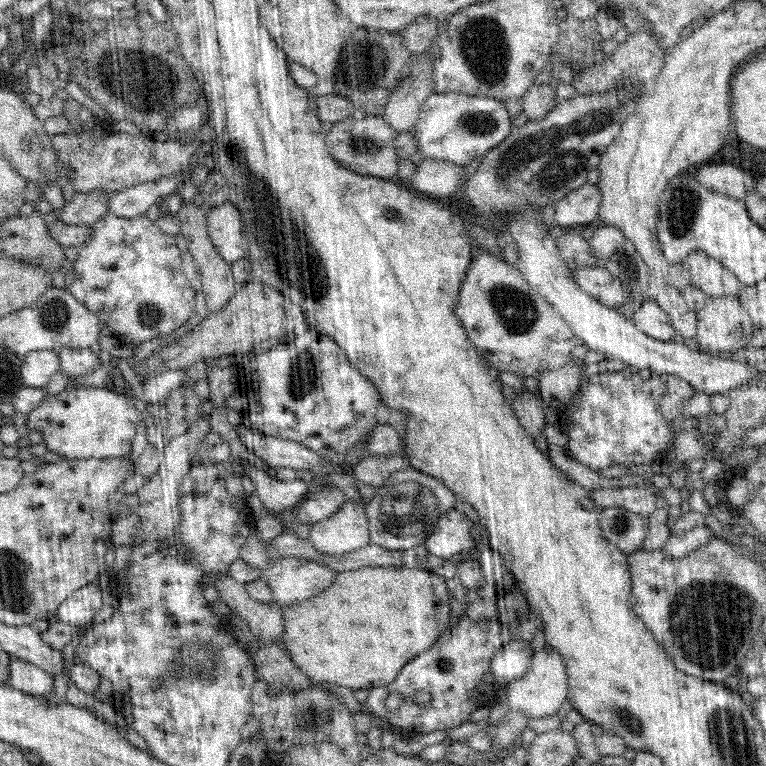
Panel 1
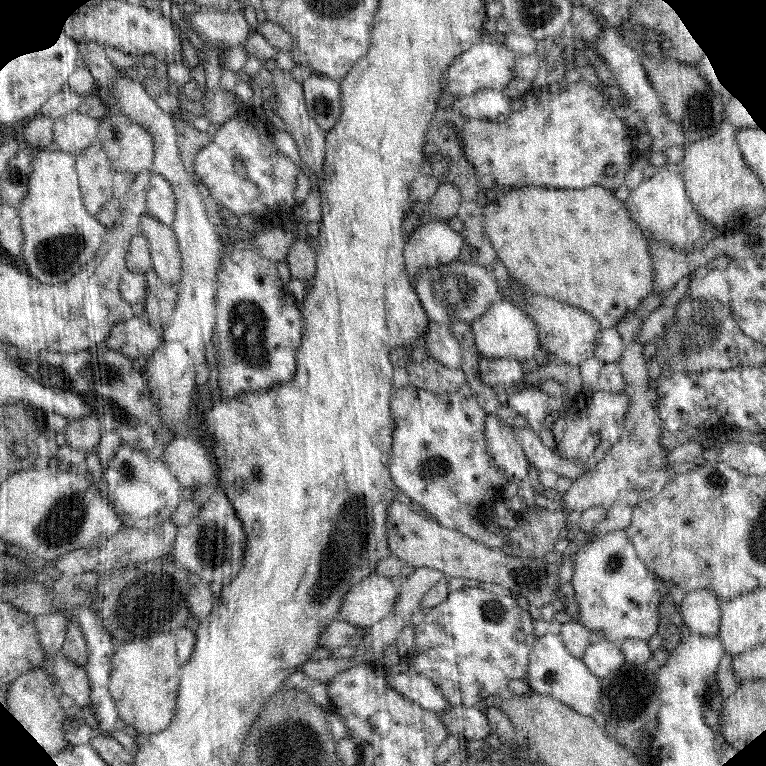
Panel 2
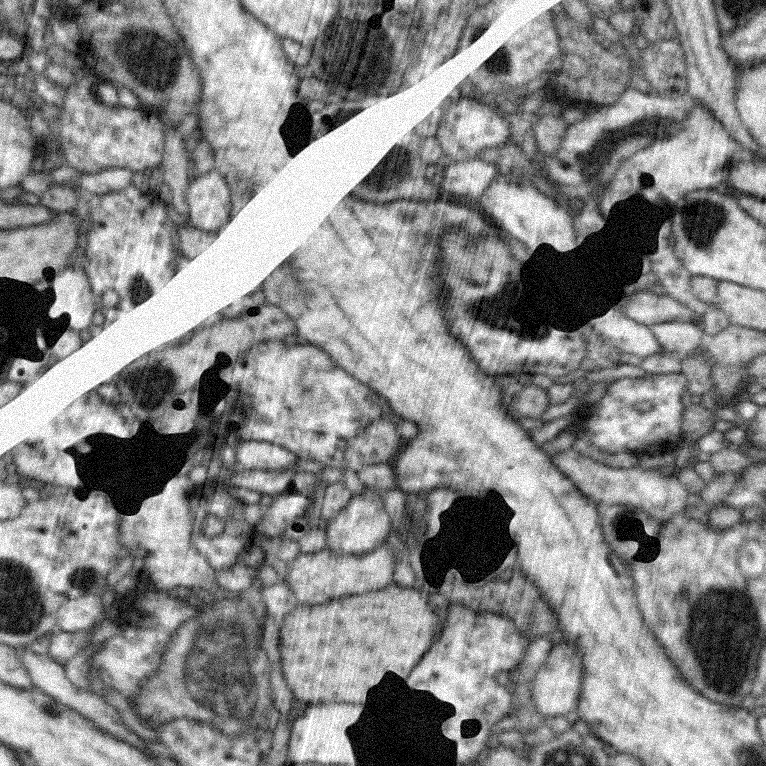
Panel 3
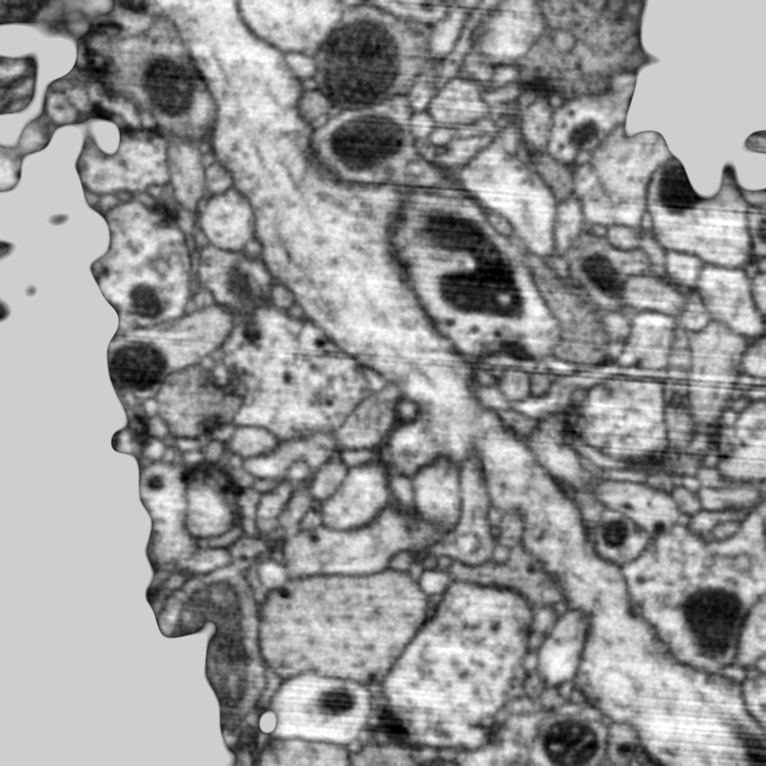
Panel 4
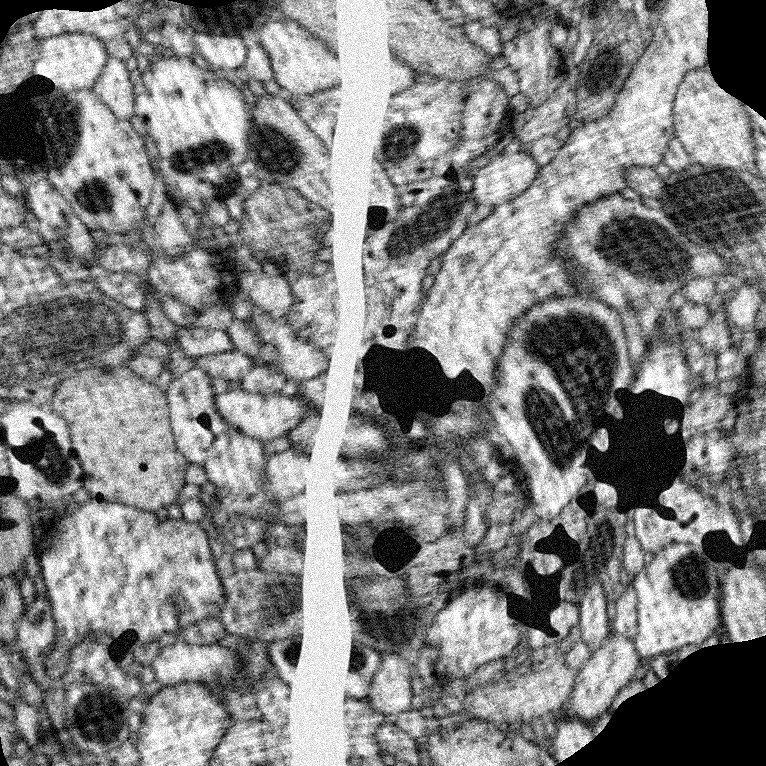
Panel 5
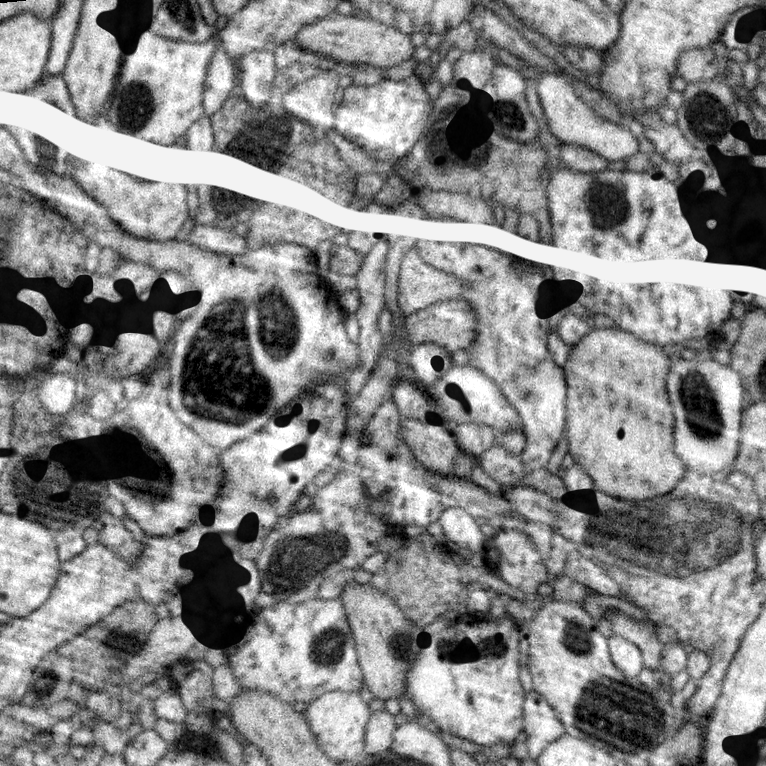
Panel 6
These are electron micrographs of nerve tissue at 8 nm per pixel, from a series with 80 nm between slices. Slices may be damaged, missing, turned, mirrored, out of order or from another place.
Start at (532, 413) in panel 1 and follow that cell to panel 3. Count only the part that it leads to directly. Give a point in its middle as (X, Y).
(530, 402)

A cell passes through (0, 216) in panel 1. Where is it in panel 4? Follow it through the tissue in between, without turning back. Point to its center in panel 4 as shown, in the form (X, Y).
(12, 156)

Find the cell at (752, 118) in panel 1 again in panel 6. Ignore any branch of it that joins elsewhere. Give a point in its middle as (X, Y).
(8, 58)

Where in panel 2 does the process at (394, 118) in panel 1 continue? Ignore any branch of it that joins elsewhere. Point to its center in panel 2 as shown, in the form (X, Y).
(126, 547)

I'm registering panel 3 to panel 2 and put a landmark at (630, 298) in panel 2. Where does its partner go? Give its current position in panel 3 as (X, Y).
(297, 657)

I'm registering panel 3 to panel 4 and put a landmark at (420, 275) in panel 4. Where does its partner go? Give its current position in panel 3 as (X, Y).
(433, 296)

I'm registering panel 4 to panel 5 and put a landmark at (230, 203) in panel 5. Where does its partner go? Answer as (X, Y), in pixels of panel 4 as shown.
(155, 433)

